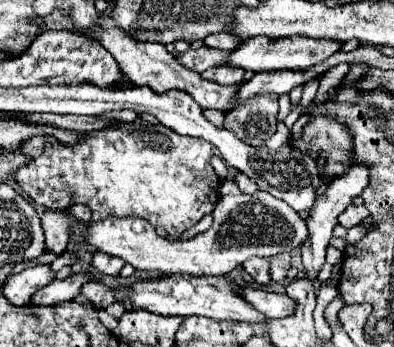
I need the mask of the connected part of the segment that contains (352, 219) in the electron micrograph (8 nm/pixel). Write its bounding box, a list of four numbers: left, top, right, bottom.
[339,205,367,229]

